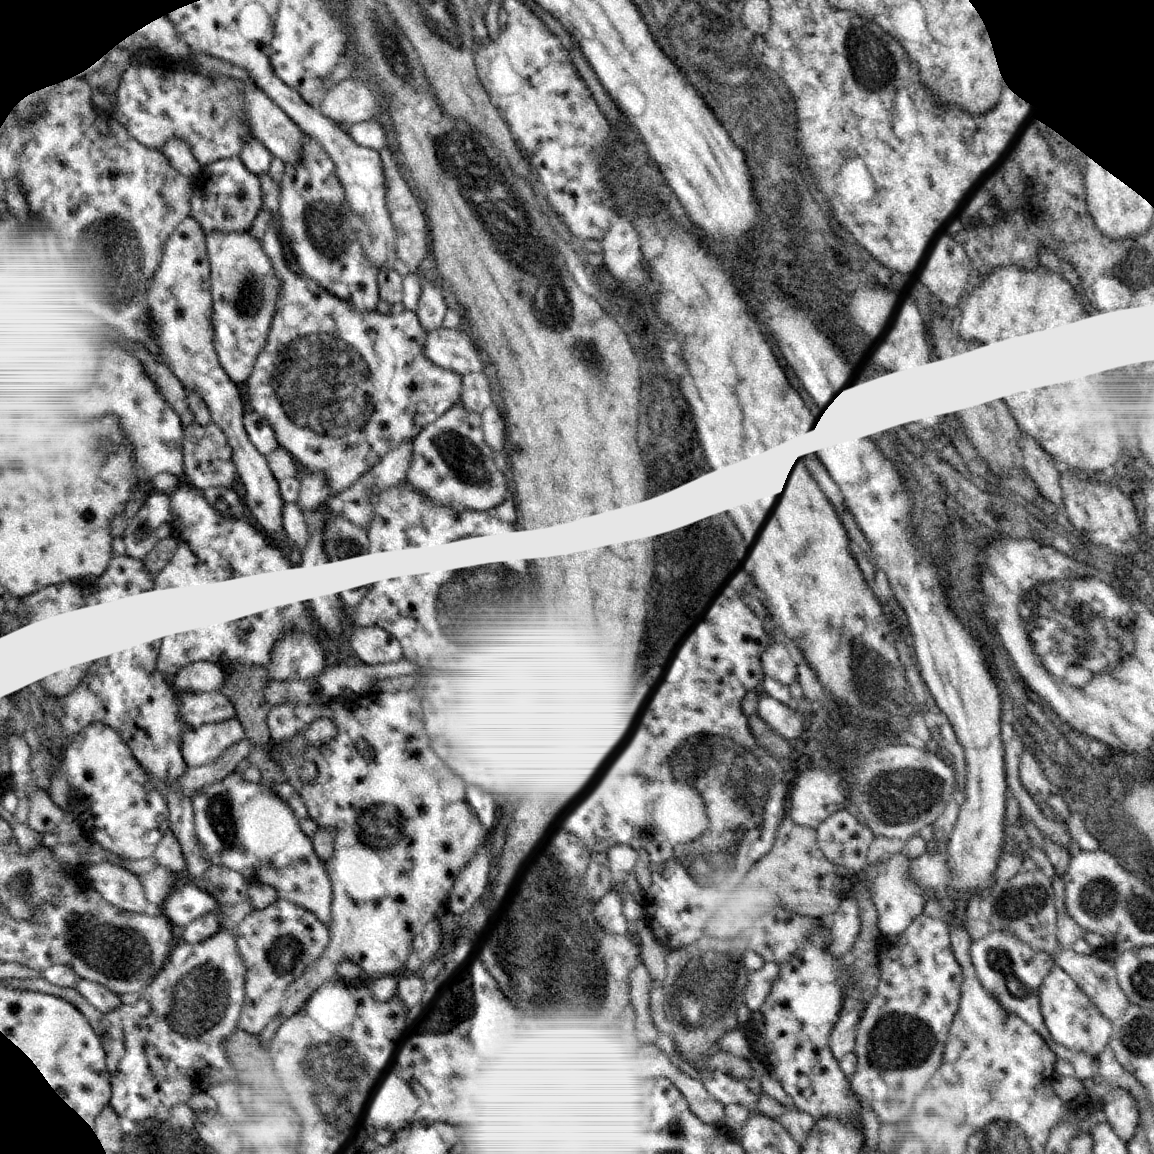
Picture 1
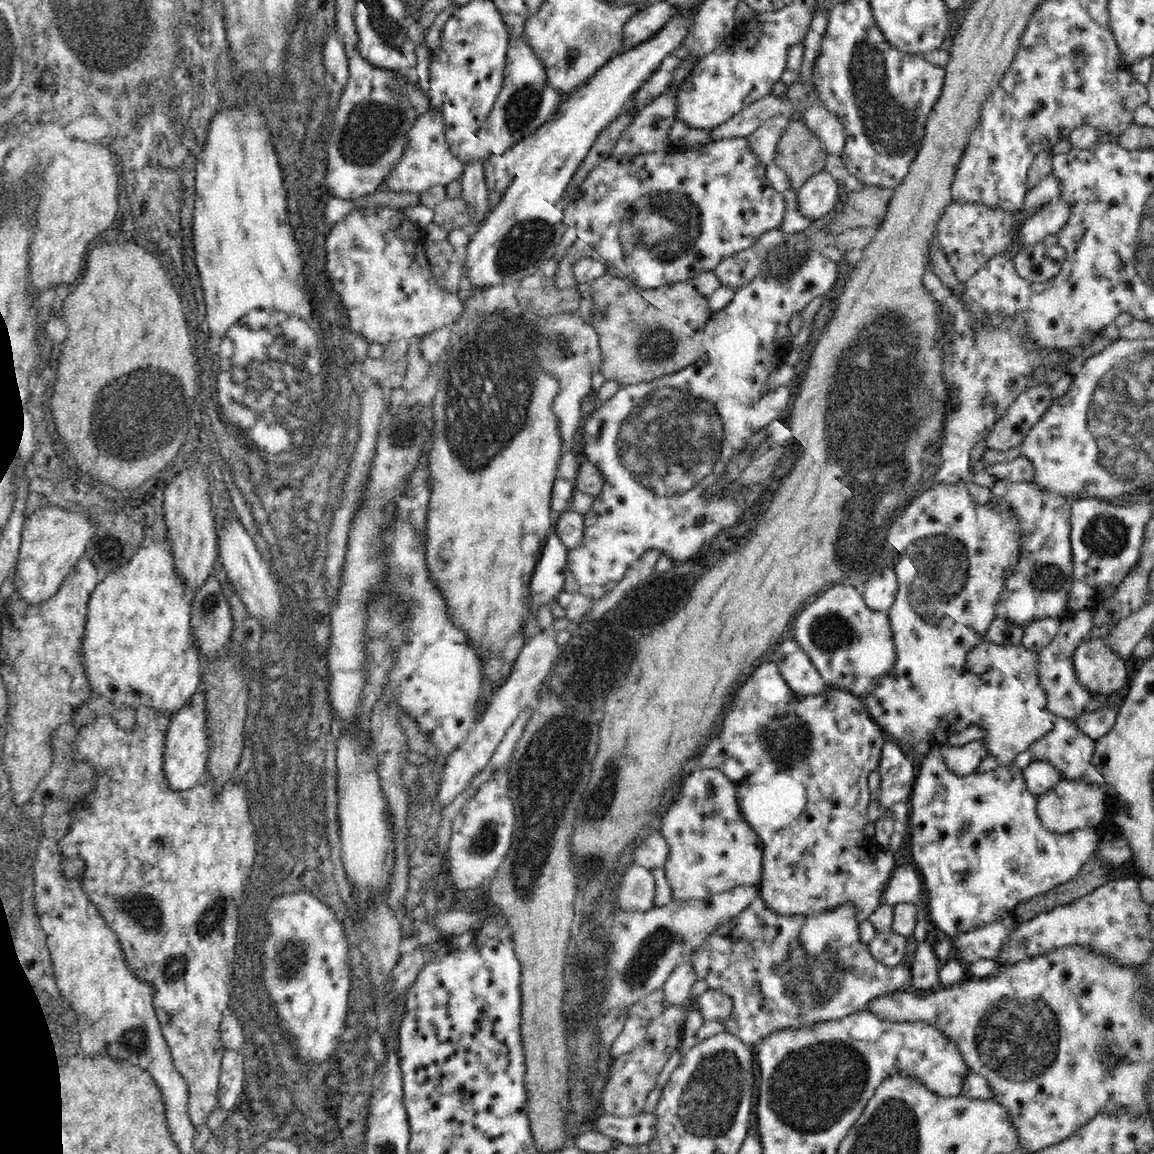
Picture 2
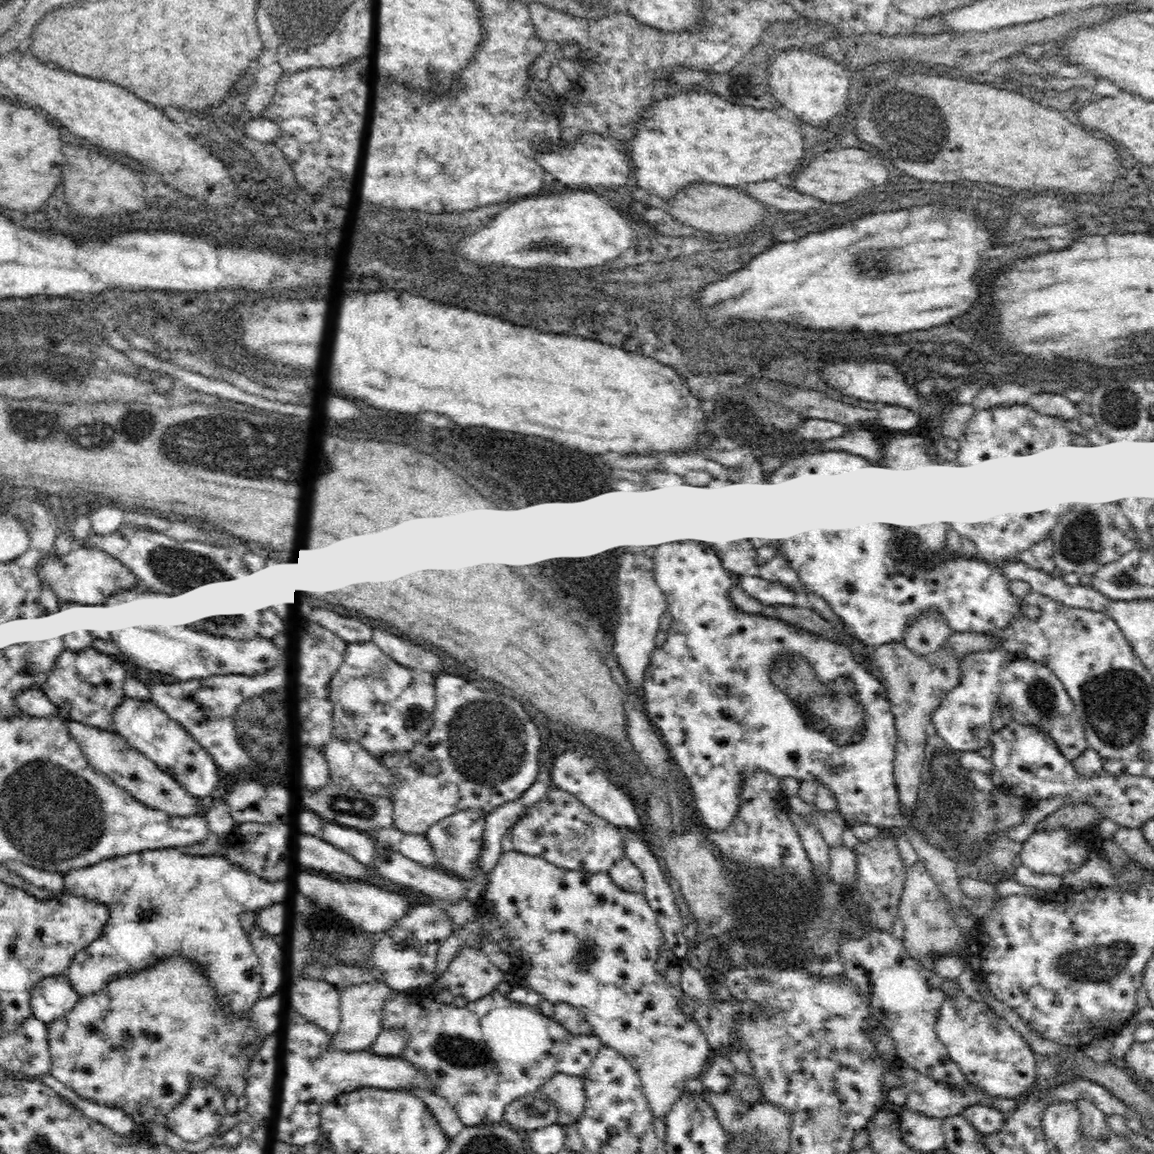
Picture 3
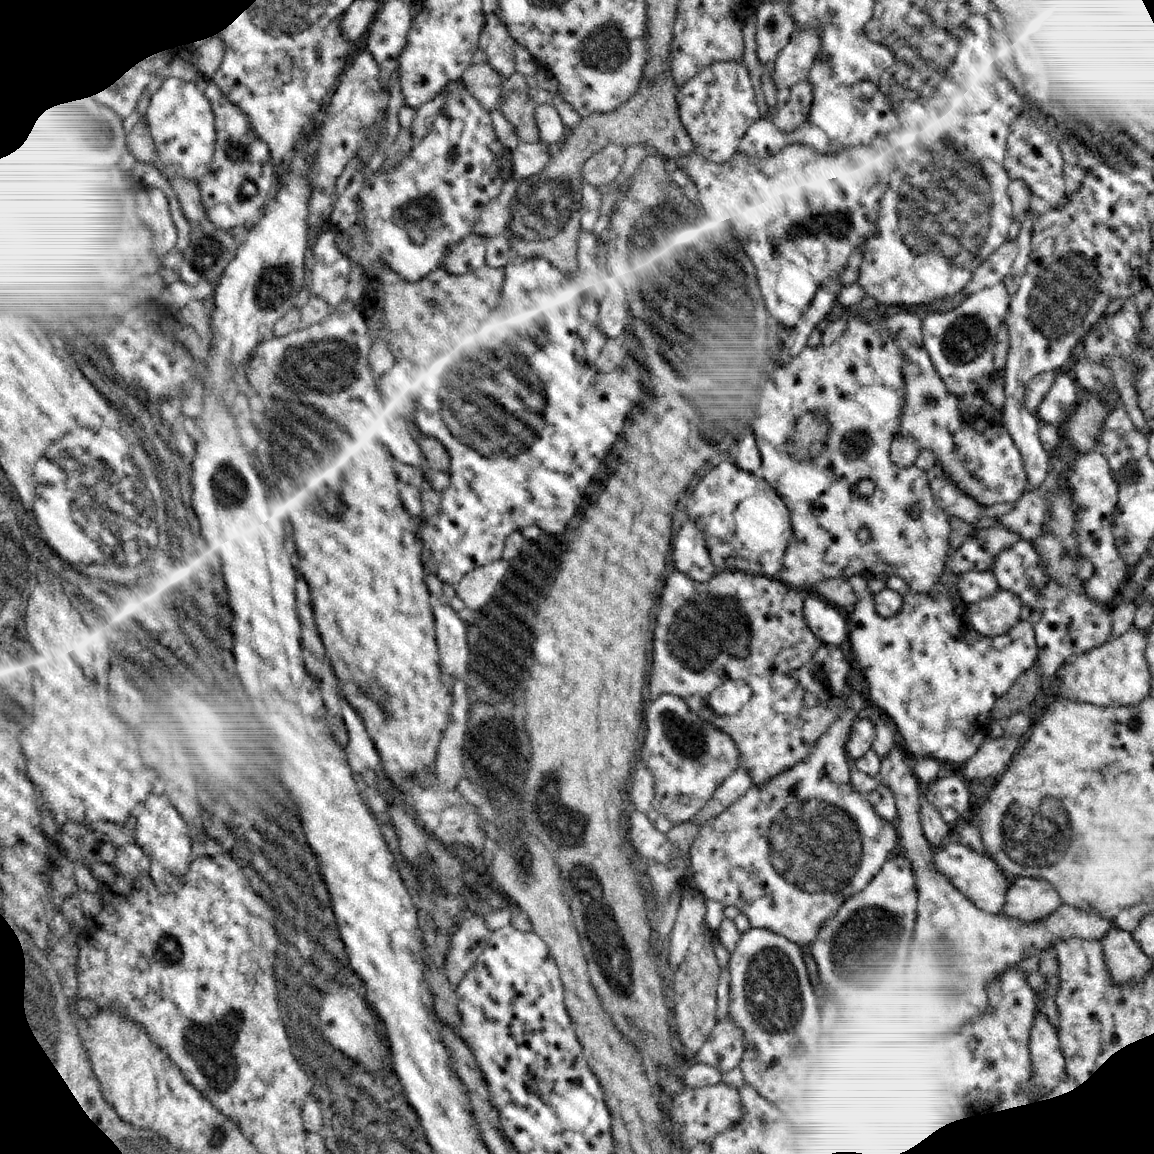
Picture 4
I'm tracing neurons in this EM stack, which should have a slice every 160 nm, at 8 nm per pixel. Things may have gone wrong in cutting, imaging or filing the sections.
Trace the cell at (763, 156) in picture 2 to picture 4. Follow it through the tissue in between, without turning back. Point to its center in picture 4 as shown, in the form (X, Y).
(482, 81)

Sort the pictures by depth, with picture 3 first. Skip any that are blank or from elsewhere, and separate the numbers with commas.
3, 1, 4, 2

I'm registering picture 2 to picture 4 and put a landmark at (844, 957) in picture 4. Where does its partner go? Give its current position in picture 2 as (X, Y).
(795, 1086)

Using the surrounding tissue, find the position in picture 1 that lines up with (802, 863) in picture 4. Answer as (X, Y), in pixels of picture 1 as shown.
(330, 366)

